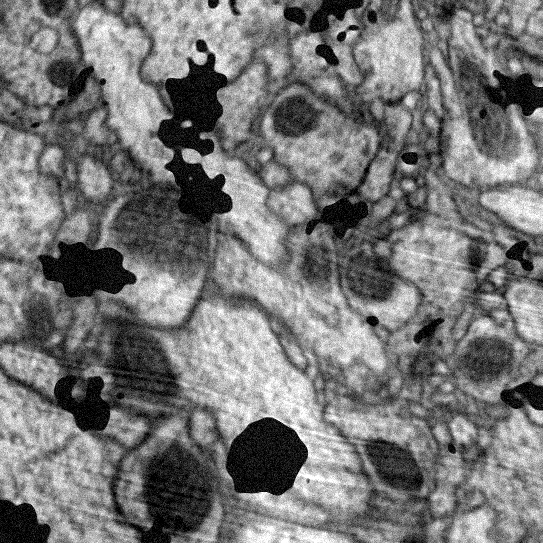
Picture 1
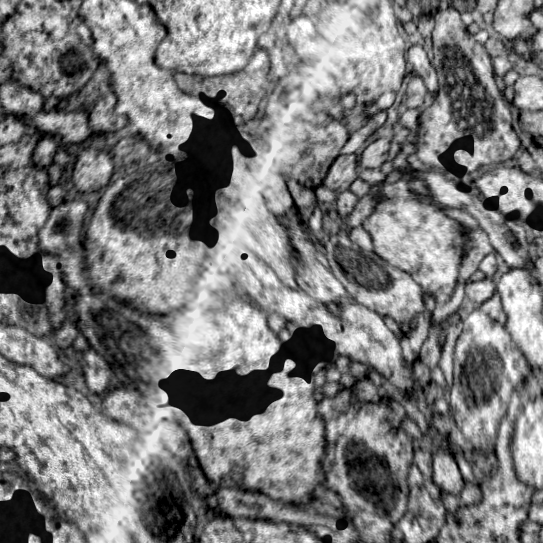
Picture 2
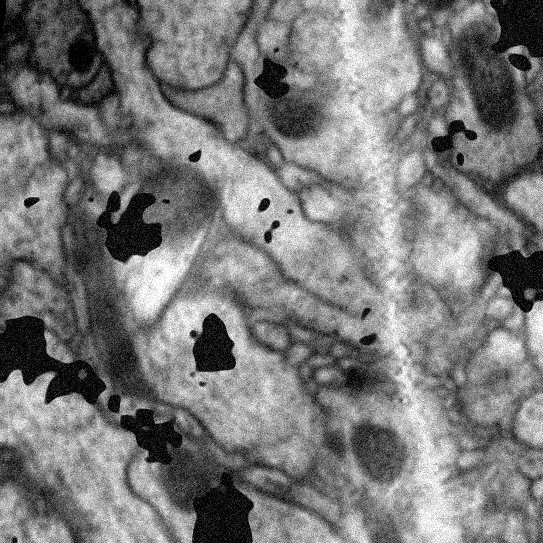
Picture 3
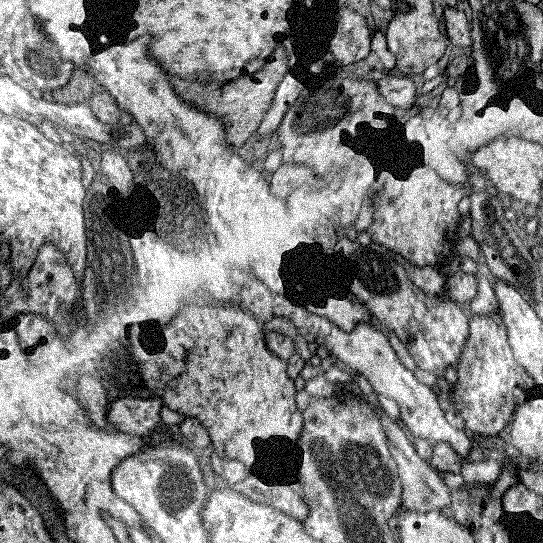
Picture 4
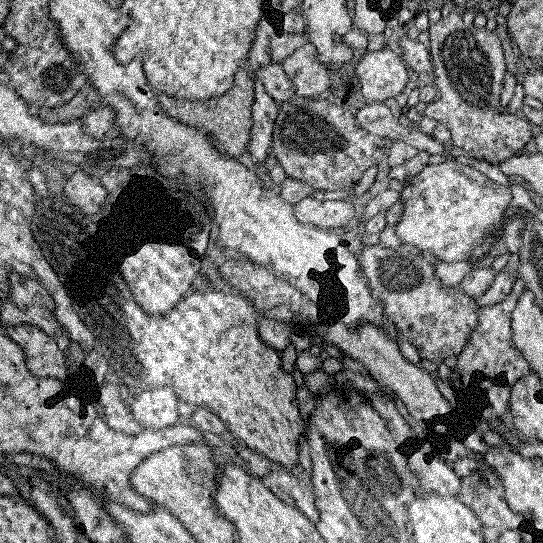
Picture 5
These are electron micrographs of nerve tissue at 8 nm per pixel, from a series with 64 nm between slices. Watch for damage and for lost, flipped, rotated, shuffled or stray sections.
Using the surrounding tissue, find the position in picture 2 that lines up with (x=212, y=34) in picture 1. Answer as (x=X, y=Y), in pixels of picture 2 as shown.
(x=224, y=25)

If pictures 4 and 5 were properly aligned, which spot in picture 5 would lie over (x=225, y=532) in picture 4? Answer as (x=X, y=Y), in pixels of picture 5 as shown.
(x=250, y=523)

